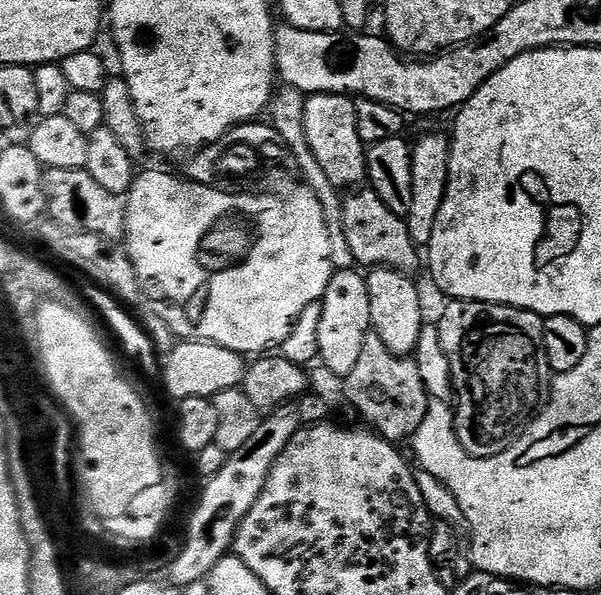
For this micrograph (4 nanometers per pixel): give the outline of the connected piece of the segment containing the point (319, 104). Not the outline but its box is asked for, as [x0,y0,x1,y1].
[305,95,368,188]

